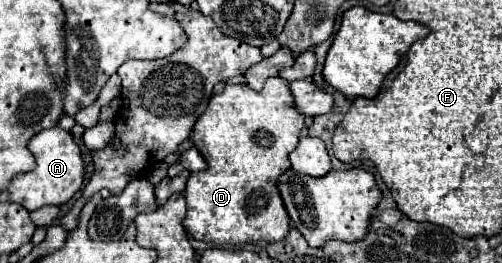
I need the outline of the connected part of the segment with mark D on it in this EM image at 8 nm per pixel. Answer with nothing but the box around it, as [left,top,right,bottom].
[183,77,305,243]

